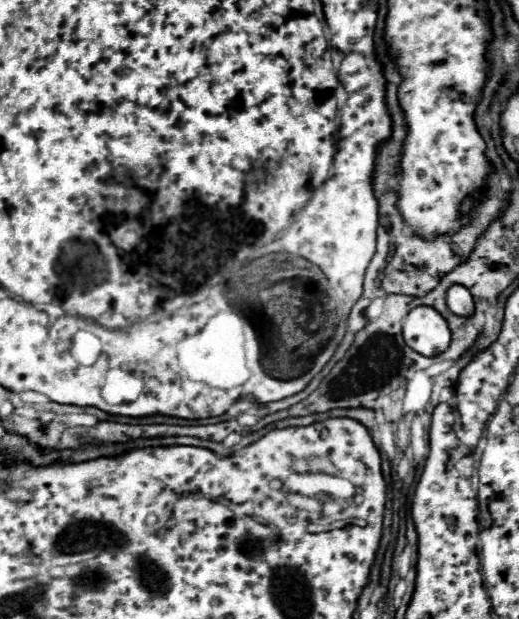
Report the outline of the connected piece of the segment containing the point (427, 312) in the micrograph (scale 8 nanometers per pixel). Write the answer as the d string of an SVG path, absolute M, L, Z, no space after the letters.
M415 307L405 317L403 339L413 351L425 357L437 357L447 351L451 331L447 321L433 307Z

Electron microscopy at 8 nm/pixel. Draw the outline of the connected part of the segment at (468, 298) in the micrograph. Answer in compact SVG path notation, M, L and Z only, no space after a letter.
M451 285L447 291L447 307L451 309L451 313L459 317L467 317L473 315L475 301L473 295L463 285Z

